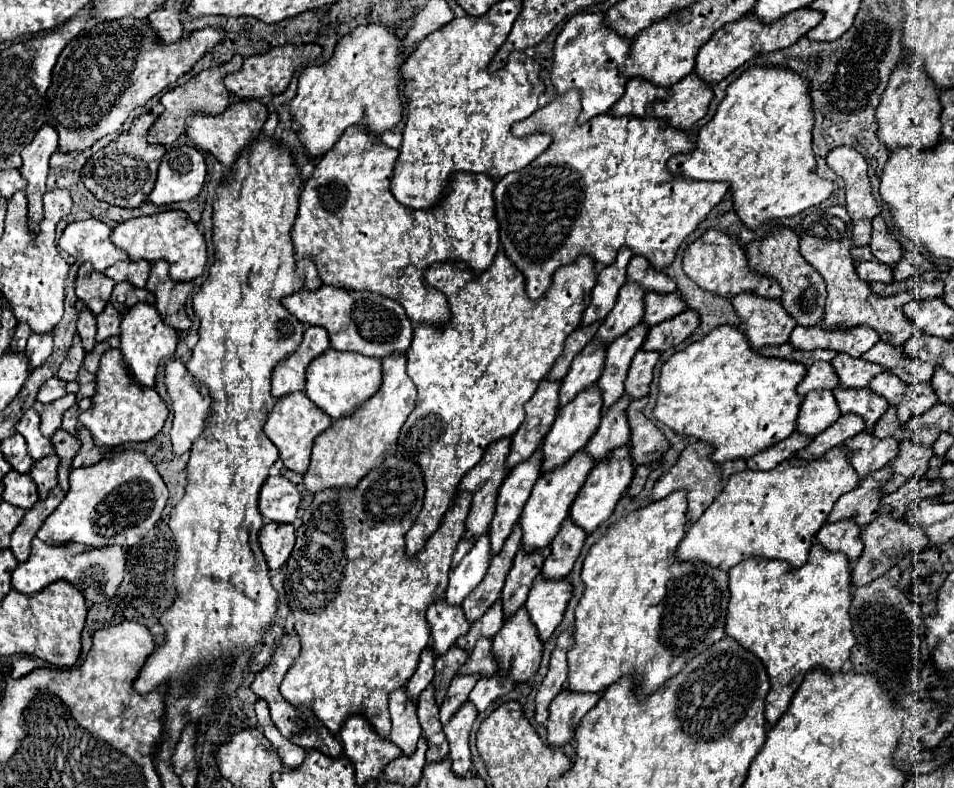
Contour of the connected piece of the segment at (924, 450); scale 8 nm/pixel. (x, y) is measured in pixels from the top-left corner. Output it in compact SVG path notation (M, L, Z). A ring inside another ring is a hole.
M903 439L899 443L901 451L897 461L893 459L889 467L893 467L893 483L903 485L913 475L925 475L929 469L929 459L933 457L933 447L921 447L915 439Z

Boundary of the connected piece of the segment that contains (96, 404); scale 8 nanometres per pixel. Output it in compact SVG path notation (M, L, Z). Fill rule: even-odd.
M109 349L101 357L97 371L97 393L91 409L79 415L79 423L93 433L97 447L115 447L121 443L139 443L153 439L165 425L169 409L155 389L143 389L133 379L119 349Z

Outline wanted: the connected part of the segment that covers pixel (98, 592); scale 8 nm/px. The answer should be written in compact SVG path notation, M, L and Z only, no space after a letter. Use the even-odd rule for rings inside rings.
M35 537L31 547L31 557L13 571L11 583L15 591L31 595L59 579L65 579L71 585L75 585L89 603L105 603L115 597L123 581L123 575L125 575L125 551L119 545L101 547L101 549L91 549L79 543L47 545Z

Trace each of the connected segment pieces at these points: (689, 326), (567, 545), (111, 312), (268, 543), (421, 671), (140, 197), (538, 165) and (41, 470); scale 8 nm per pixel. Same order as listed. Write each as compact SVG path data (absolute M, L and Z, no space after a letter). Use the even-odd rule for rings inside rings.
M685 309L677 317L663 321L661 325L653 325L647 333L643 349L647 351L667 351L681 341L685 341L699 325L699 315L693 309Z
M569 517L563 521L561 531L551 541L551 555L547 557L541 575L547 579L563 579L571 573L585 543L585 531L577 529Z
M109 303L105 311L97 315L97 337L95 339L101 343L113 335L119 335L119 323L121 323L119 311Z
M267 523L259 533L259 543L269 569L279 569L291 555L295 545L295 529L287 523Z
M429 647L421 653L421 659L419 659L419 665L417 665L417 671L413 673L413 677L409 679L407 683L407 693L413 701L417 701L419 693L433 681L433 675L435 675L435 657L433 653L429 653Z
M151 113L139 115L129 131L123 131L115 141L111 141L107 147L99 149L95 155L89 157L89 161L81 169L81 181L99 201L131 209L147 201L155 185L157 165L165 155L165 147L147 143L147 131L155 123L155 119L157 117Z
M573 89L573 93L557 95L525 121L517 121L511 127L517 137L541 131L549 133L553 143L527 167L499 179L493 189L501 245L515 267L525 275L527 295L531 299L539 299L549 289L555 269L573 263L581 253L591 255L597 263L611 265L617 257L617 249L627 245L633 253L647 257L655 269L661 271L669 267L681 241L695 231L729 189L727 181L671 179L667 159L681 151L692 151L695 144L685 132L671 127L667 119L615 117L603 113L585 125L577 125L579 111L581 97L577 97L577 89Z
M49 455L49 457L43 457L41 461L37 461L37 465L31 469L29 475L37 483L39 499L45 499L47 493L57 485L57 465L59 465L59 457Z

